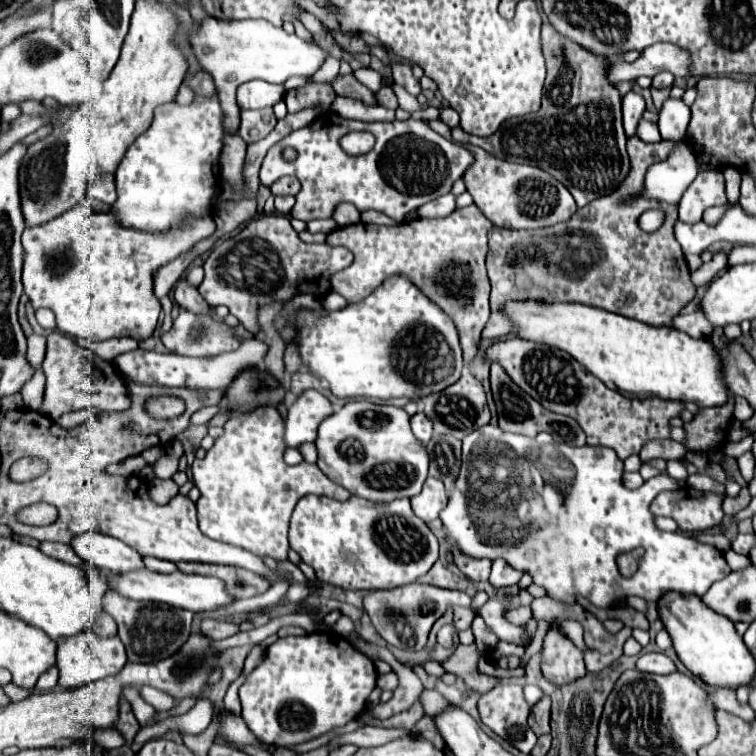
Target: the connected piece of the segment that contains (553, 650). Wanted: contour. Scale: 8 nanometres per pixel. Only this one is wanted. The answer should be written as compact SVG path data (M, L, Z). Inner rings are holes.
M557 625L549 627L543 641L541 657L543 675L547 675L547 679L551 679L557 685L565 685L585 675L583 651L577 649L573 641L565 637Z

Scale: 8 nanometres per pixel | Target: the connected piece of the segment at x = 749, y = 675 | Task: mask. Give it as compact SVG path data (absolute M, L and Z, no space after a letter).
M663 595L657 601L659 619L673 641L679 661L699 679L713 687L749 685L755 675L755 661L743 643L743 637L735 631L731 619L711 611L697 595Z

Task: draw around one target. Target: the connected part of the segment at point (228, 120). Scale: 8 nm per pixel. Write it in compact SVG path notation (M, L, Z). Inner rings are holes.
M207 17L201 21L195 21L195 31L189 33L189 45L193 49L193 55L197 57L199 65L211 73L219 101L223 107L223 127L227 127L227 135L223 139L223 151L221 151L221 175L225 175L235 187L241 181L241 167L245 159L245 147L239 139L239 111L235 101L235 91L241 83L263 79L269 83L283 83L291 75L309 77L313 75L327 53L315 45L299 39L297 35L289 35L283 31L283 27L277 27L273 23L267 23L265 19L243 19L243 21L221 21L215 17Z

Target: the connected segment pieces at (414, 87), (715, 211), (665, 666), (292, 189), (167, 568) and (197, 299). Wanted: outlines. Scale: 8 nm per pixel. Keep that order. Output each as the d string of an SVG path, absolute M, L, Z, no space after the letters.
M395 63L393 65L393 81L401 87L405 87L411 95L419 95L421 87L419 87L419 79L413 77L411 73L411 65L409 63Z
M725 203L725 205L721 205L721 207L711 207L711 209L707 209L705 215L703 215L703 221L715 225L715 223L721 219L723 211L727 211L727 205L729 205L729 203Z
M647 653L647 655L639 657L637 669L639 669L639 671L645 671L645 673L669 675L669 673L675 671L677 667L675 667L673 661L671 661L667 655L663 655L663 653Z
M283 177L273 183L273 195L297 195L299 189L301 183L295 177Z
M143 557L143 565L147 569L153 569L153 571L159 571L159 573L173 573L177 567L175 563L171 561L161 561L161 559L155 559L155 557Z
M187 281L177 283L175 287L175 301L185 309L191 311L195 315L207 315L209 313L209 305L205 303L205 299L199 295L199 291L195 287L191 287Z

